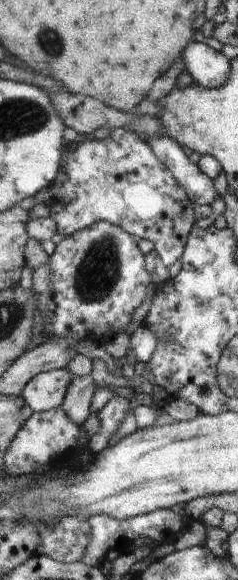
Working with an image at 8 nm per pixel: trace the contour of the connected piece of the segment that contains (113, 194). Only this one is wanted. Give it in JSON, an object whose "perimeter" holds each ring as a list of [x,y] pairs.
{"perimeter":[[[113,128],[103,140],[69,146],[55,183],[34,196],[36,205],[50,207],[56,231],[64,238],[100,221],[111,222],[133,237],[149,239],[166,267],[181,259],[197,221],[195,202],[156,158],[149,144],[135,132]]]}

